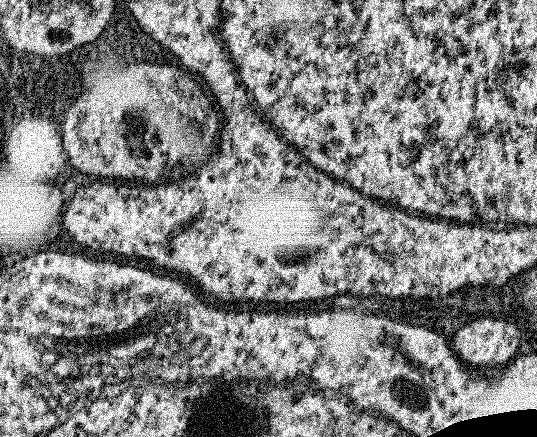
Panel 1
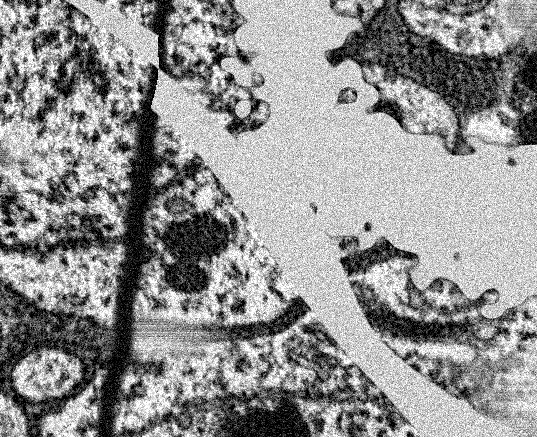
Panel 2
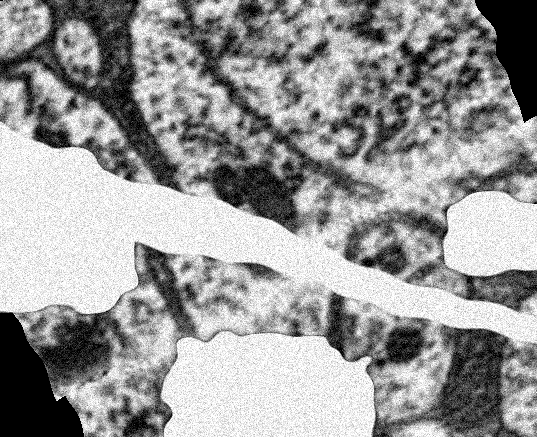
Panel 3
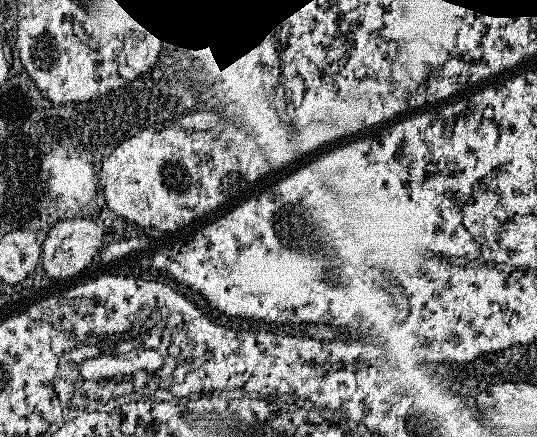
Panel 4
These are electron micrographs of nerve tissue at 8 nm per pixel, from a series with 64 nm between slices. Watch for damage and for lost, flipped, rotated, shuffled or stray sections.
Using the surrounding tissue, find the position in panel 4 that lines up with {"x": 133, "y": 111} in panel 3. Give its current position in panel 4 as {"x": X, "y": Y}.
{"x": 443, "y": 361}

